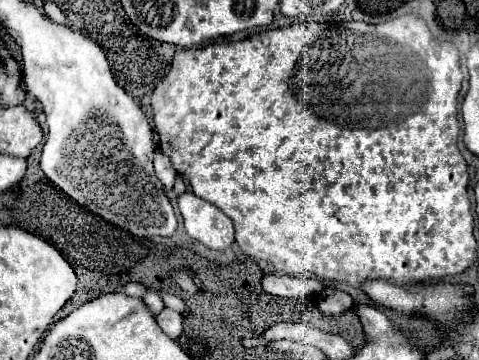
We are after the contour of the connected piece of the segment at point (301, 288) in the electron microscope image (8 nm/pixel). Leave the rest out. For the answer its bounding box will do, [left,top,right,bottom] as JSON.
[262,274,325,298]

